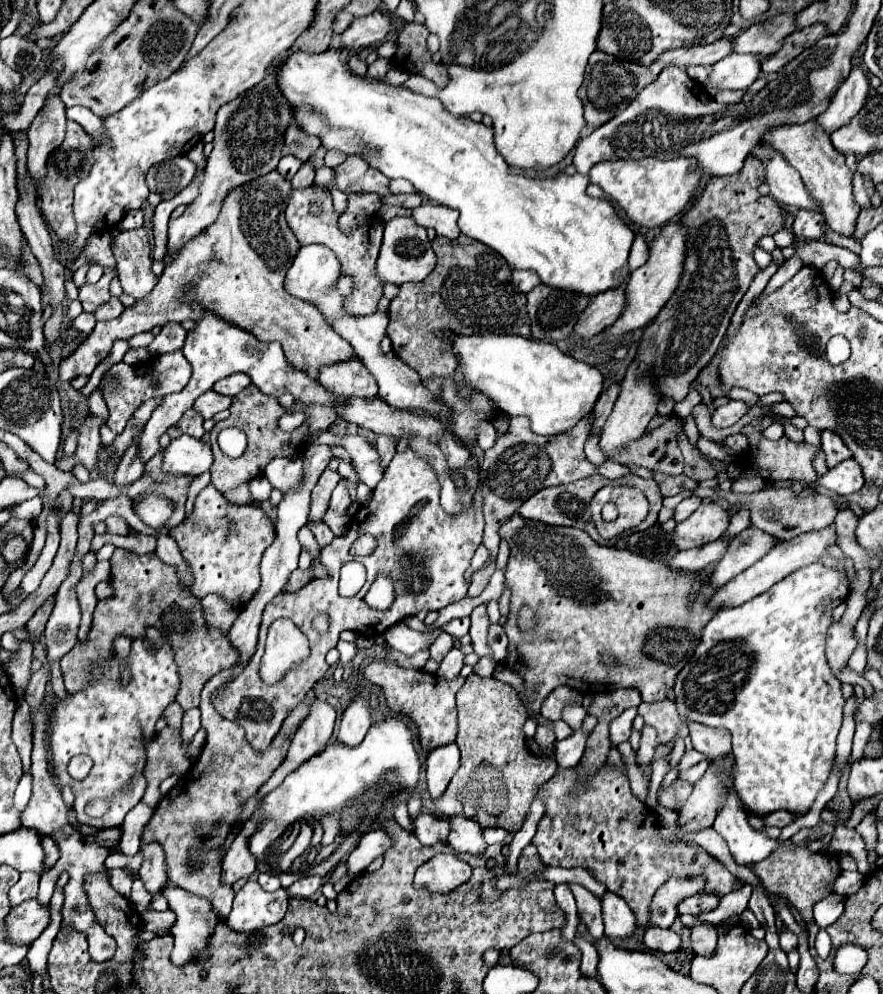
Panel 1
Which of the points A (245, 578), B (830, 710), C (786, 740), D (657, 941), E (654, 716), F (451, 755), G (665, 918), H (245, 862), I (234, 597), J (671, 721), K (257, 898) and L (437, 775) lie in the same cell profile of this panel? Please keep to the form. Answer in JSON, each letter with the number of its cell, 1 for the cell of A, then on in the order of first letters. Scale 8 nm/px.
{"A":1,"B":2,"C":2,"D":3,"E":4,"F":5,"G":6,"H":7,"I":1,"J":4,"K":8,"L":5}

